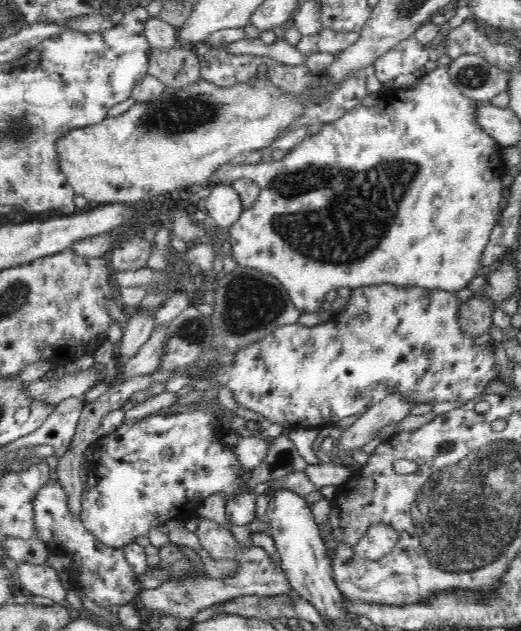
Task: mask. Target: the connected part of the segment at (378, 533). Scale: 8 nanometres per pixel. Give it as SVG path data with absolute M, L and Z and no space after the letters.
M375 523L353 549L353 558L367 561L382 559L395 547L397 538L392 527Z

